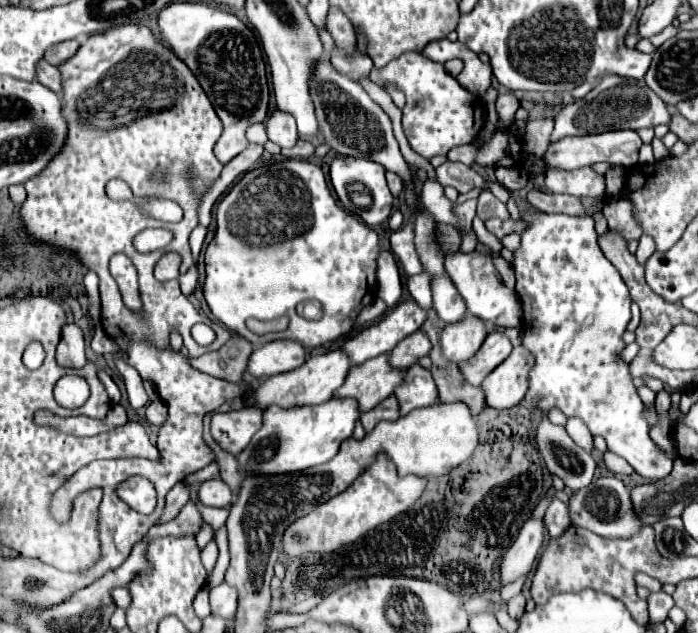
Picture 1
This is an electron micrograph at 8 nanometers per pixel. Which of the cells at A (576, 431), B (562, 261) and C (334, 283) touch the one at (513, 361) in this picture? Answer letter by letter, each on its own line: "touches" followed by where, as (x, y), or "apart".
A: apart
B: touches (530, 369)
C: apart

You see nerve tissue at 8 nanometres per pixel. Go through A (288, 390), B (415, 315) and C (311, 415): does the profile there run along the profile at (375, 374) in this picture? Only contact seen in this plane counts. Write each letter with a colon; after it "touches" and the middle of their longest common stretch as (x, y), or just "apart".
A: touches (344, 381)
B: touches (371, 358)
C: touches (352, 398)

